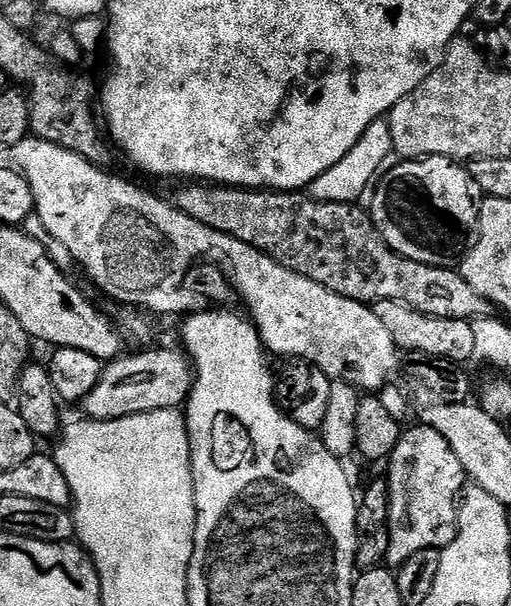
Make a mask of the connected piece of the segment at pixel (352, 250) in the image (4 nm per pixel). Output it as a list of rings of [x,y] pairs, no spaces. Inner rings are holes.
[[[183,184],[180,186],[183,187],[176,192],[175,198],[173,197],[173,204],[178,210],[185,212],[185,216],[193,216],[193,220],[201,220],[201,224],[205,224],[217,232],[225,232],[225,236],[233,236],[237,240],[241,240],[245,244],[257,248],[262,254],[269,256],[269,260],[277,260],[277,264],[281,264],[281,268],[289,268],[289,272],[297,272],[297,276],[305,276],[309,280],[313,280],[317,284],[329,288],[334,294],[340,294],[349,300],[357,300],[364,304],[374,304],[381,300],[404,302],[406,306],[413,308],[417,312],[421,312],[425,316],[441,316],[449,320],[465,320],[466,322],[471,322],[480,318],[492,317],[493,307],[491,302],[485,300],[485,296],[477,296],[477,292],[473,292],[469,280],[462,278],[459,275],[458,269],[449,266],[421,264],[417,260],[409,260],[405,256],[398,254],[393,248],[389,248],[389,244],[381,236],[379,229],[375,227],[375,221],[371,218],[370,213],[364,207],[362,210],[362,205],[349,202],[322,202],[321,200],[308,196],[306,193],[292,192],[290,190],[245,190],[242,186],[216,186],[214,184]]]

